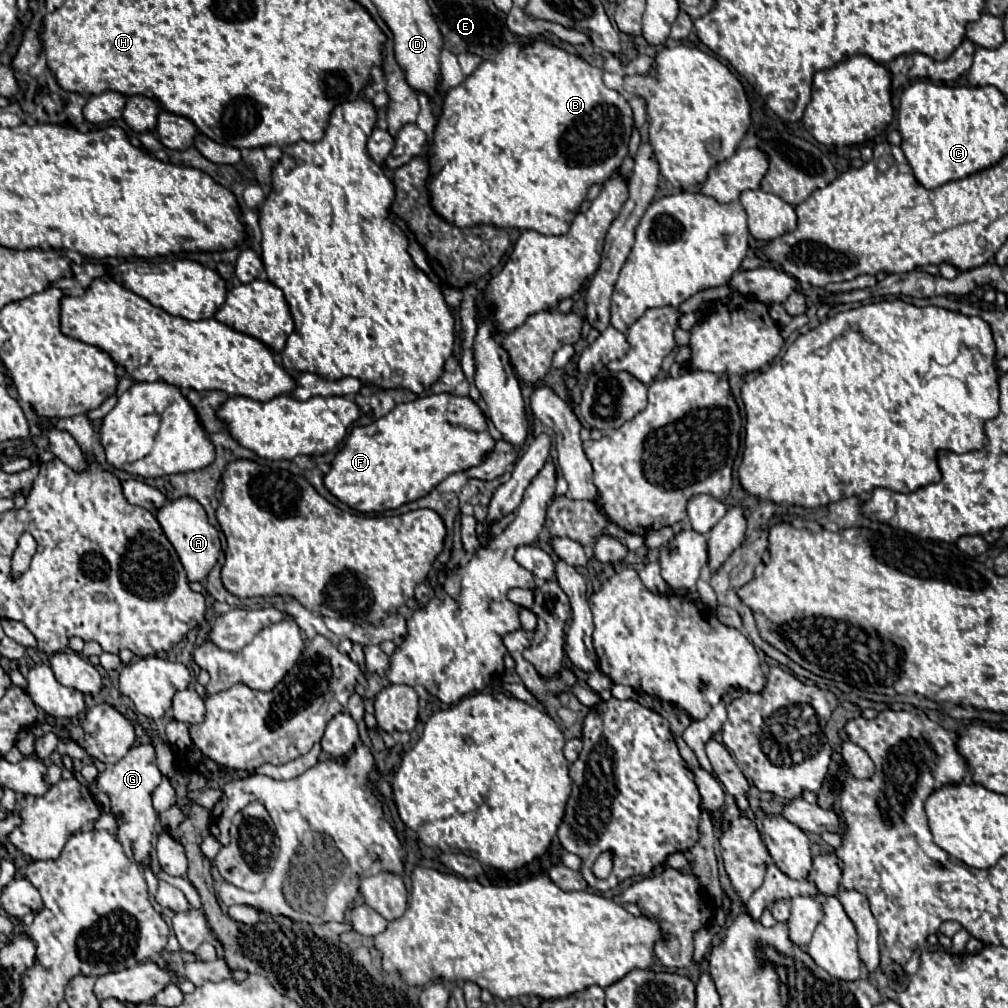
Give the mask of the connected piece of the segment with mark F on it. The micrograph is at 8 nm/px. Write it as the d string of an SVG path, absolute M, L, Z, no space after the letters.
M431 394L395 406L373 424L353 426L323 484L357 512L385 512L429 494L449 474L477 466L493 446L487 418L471 398Z

